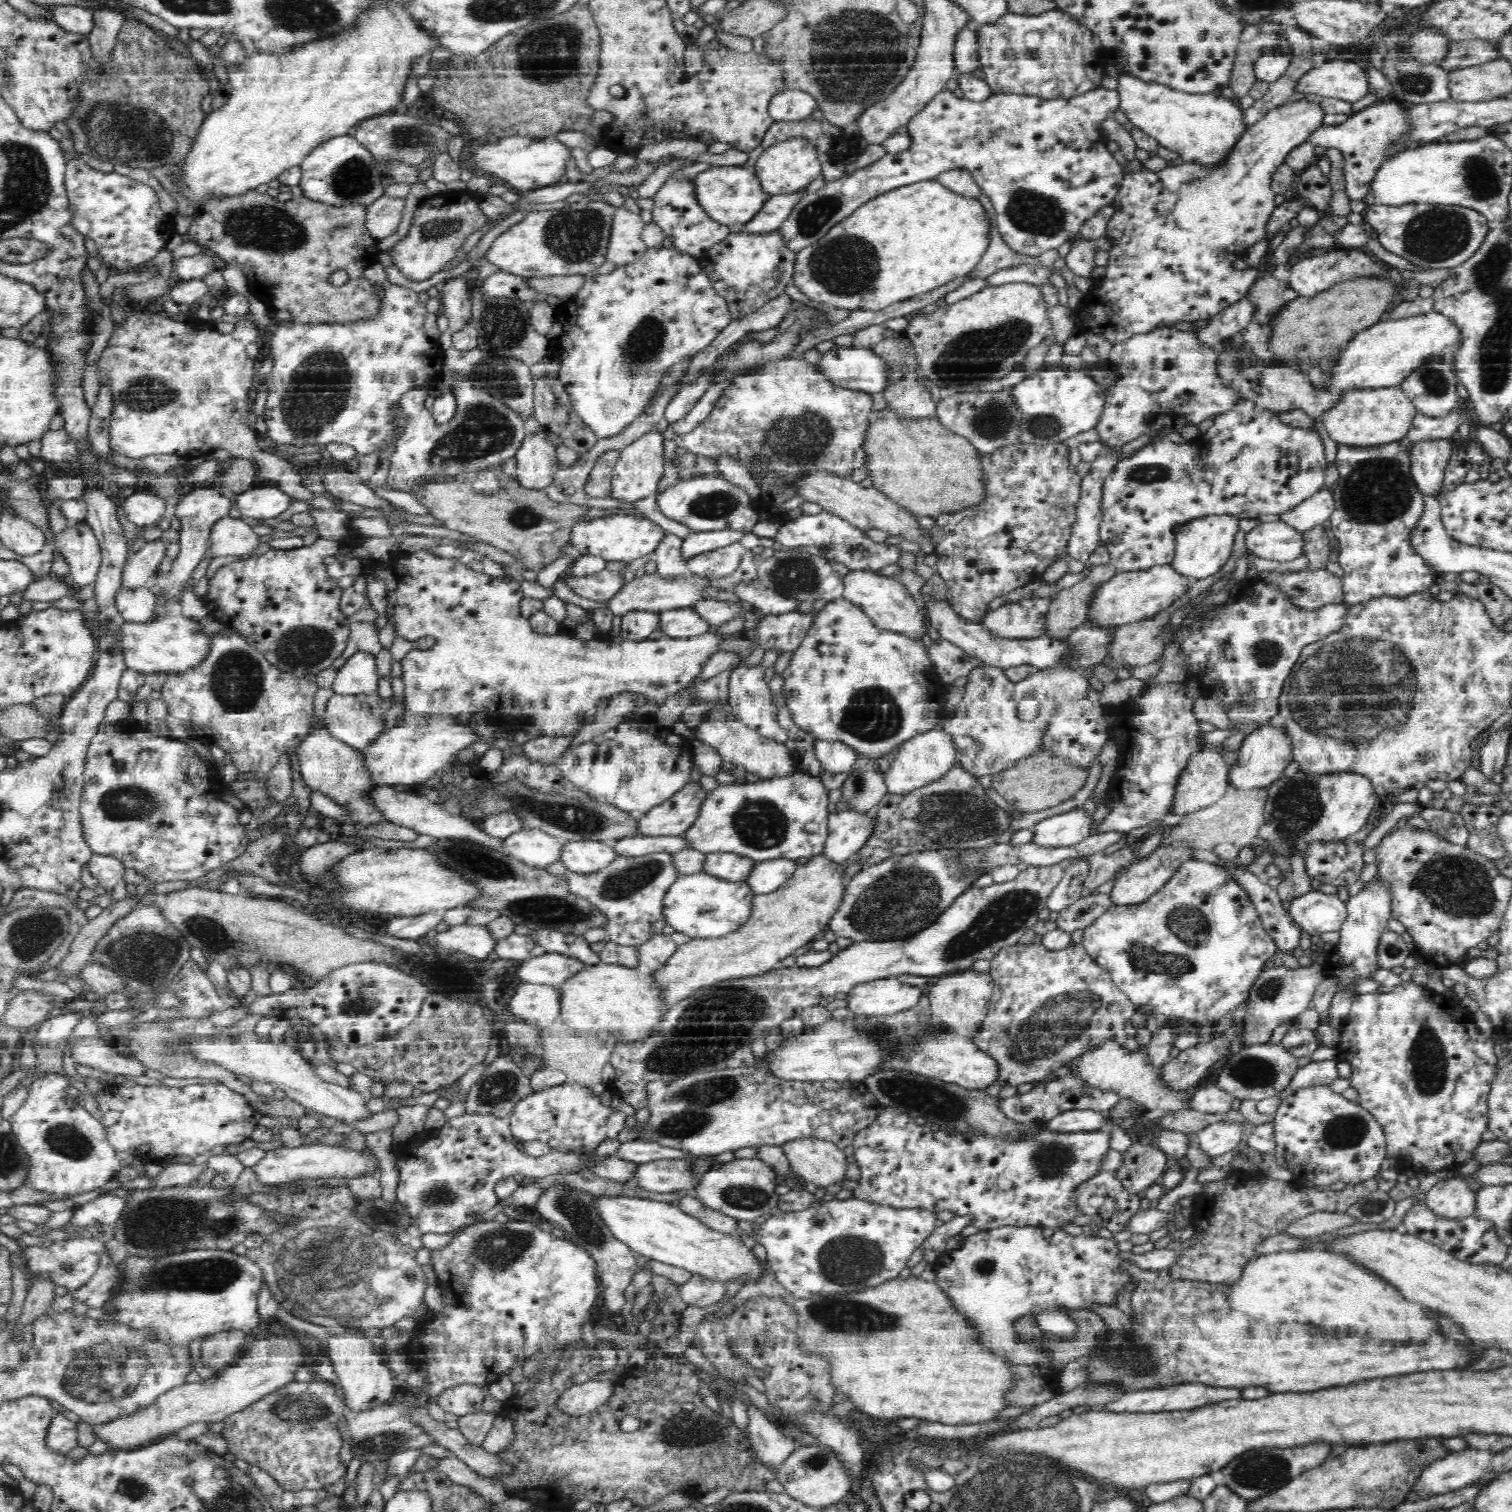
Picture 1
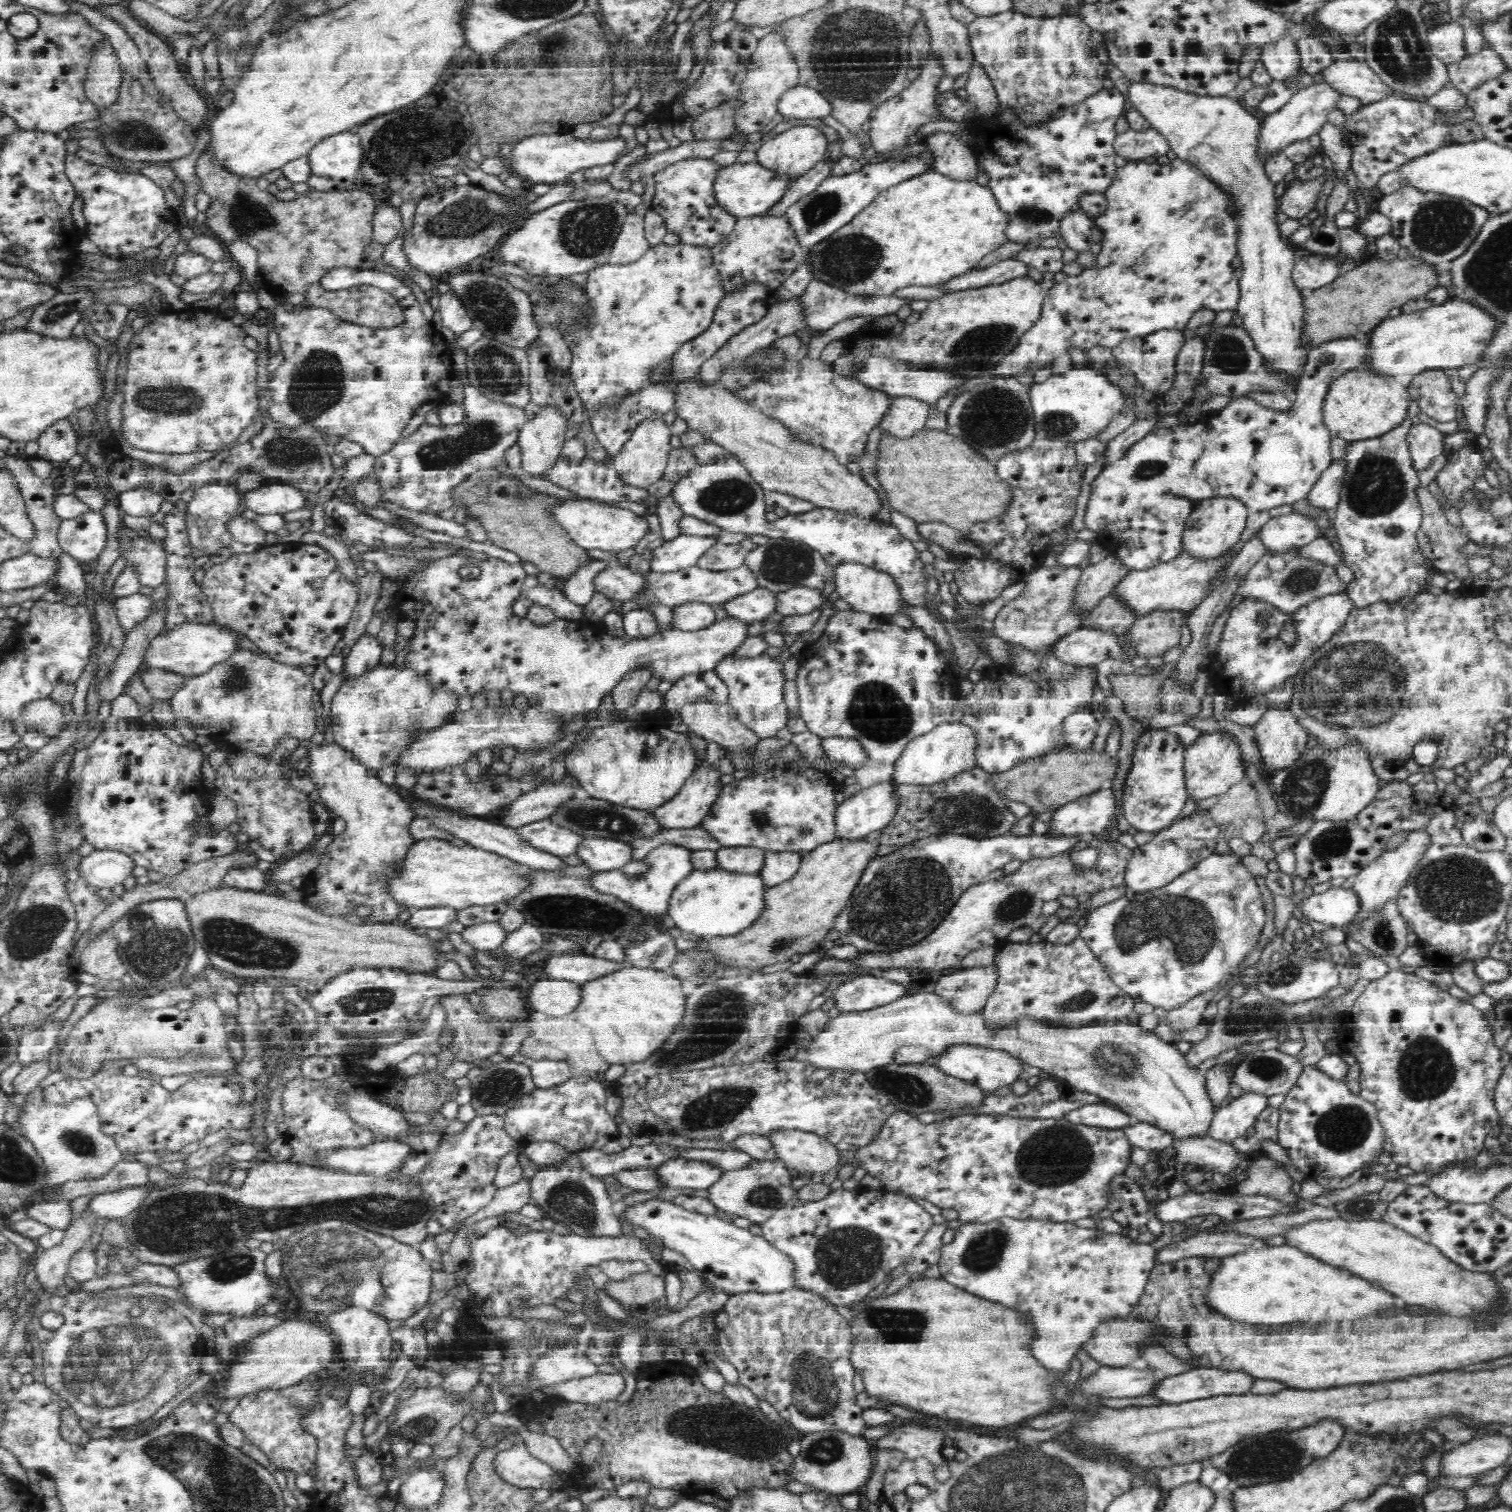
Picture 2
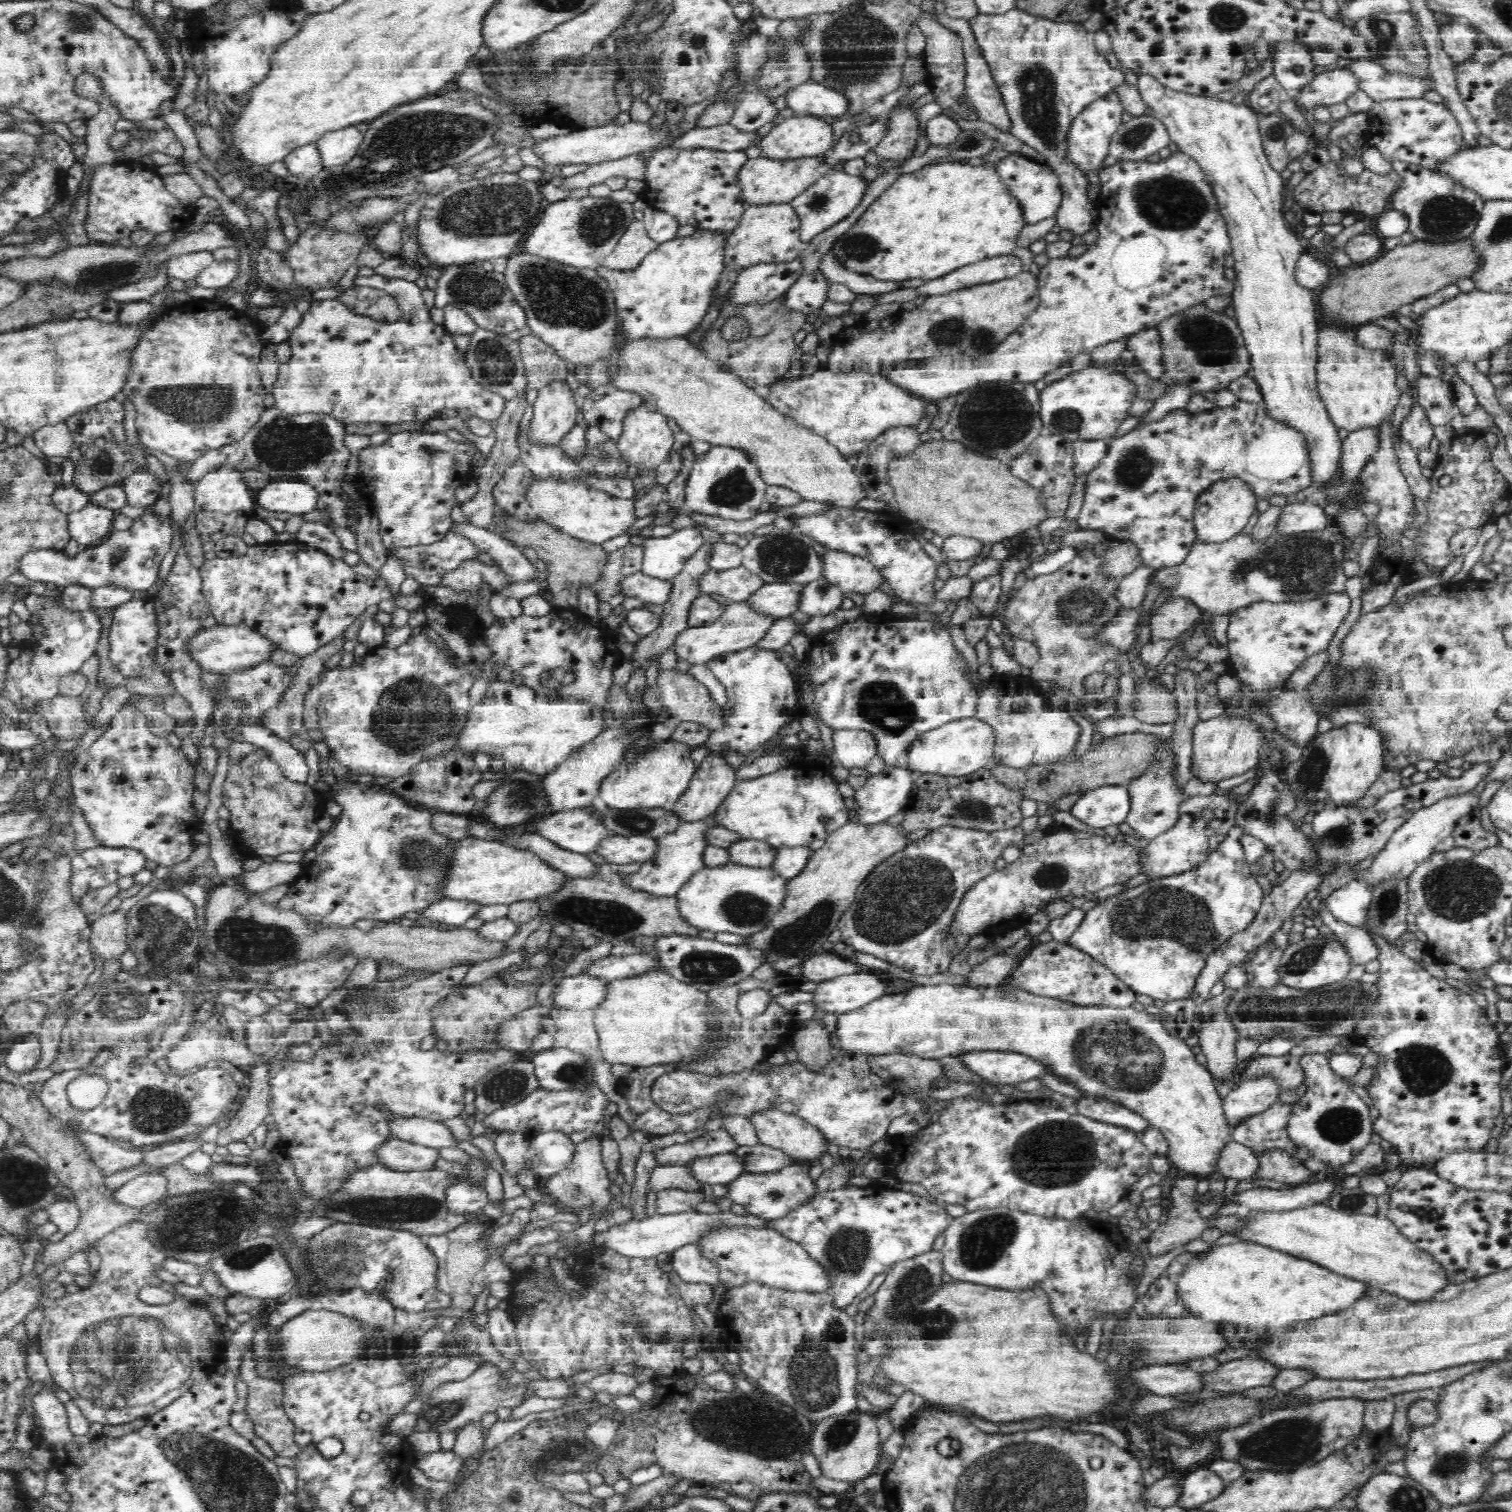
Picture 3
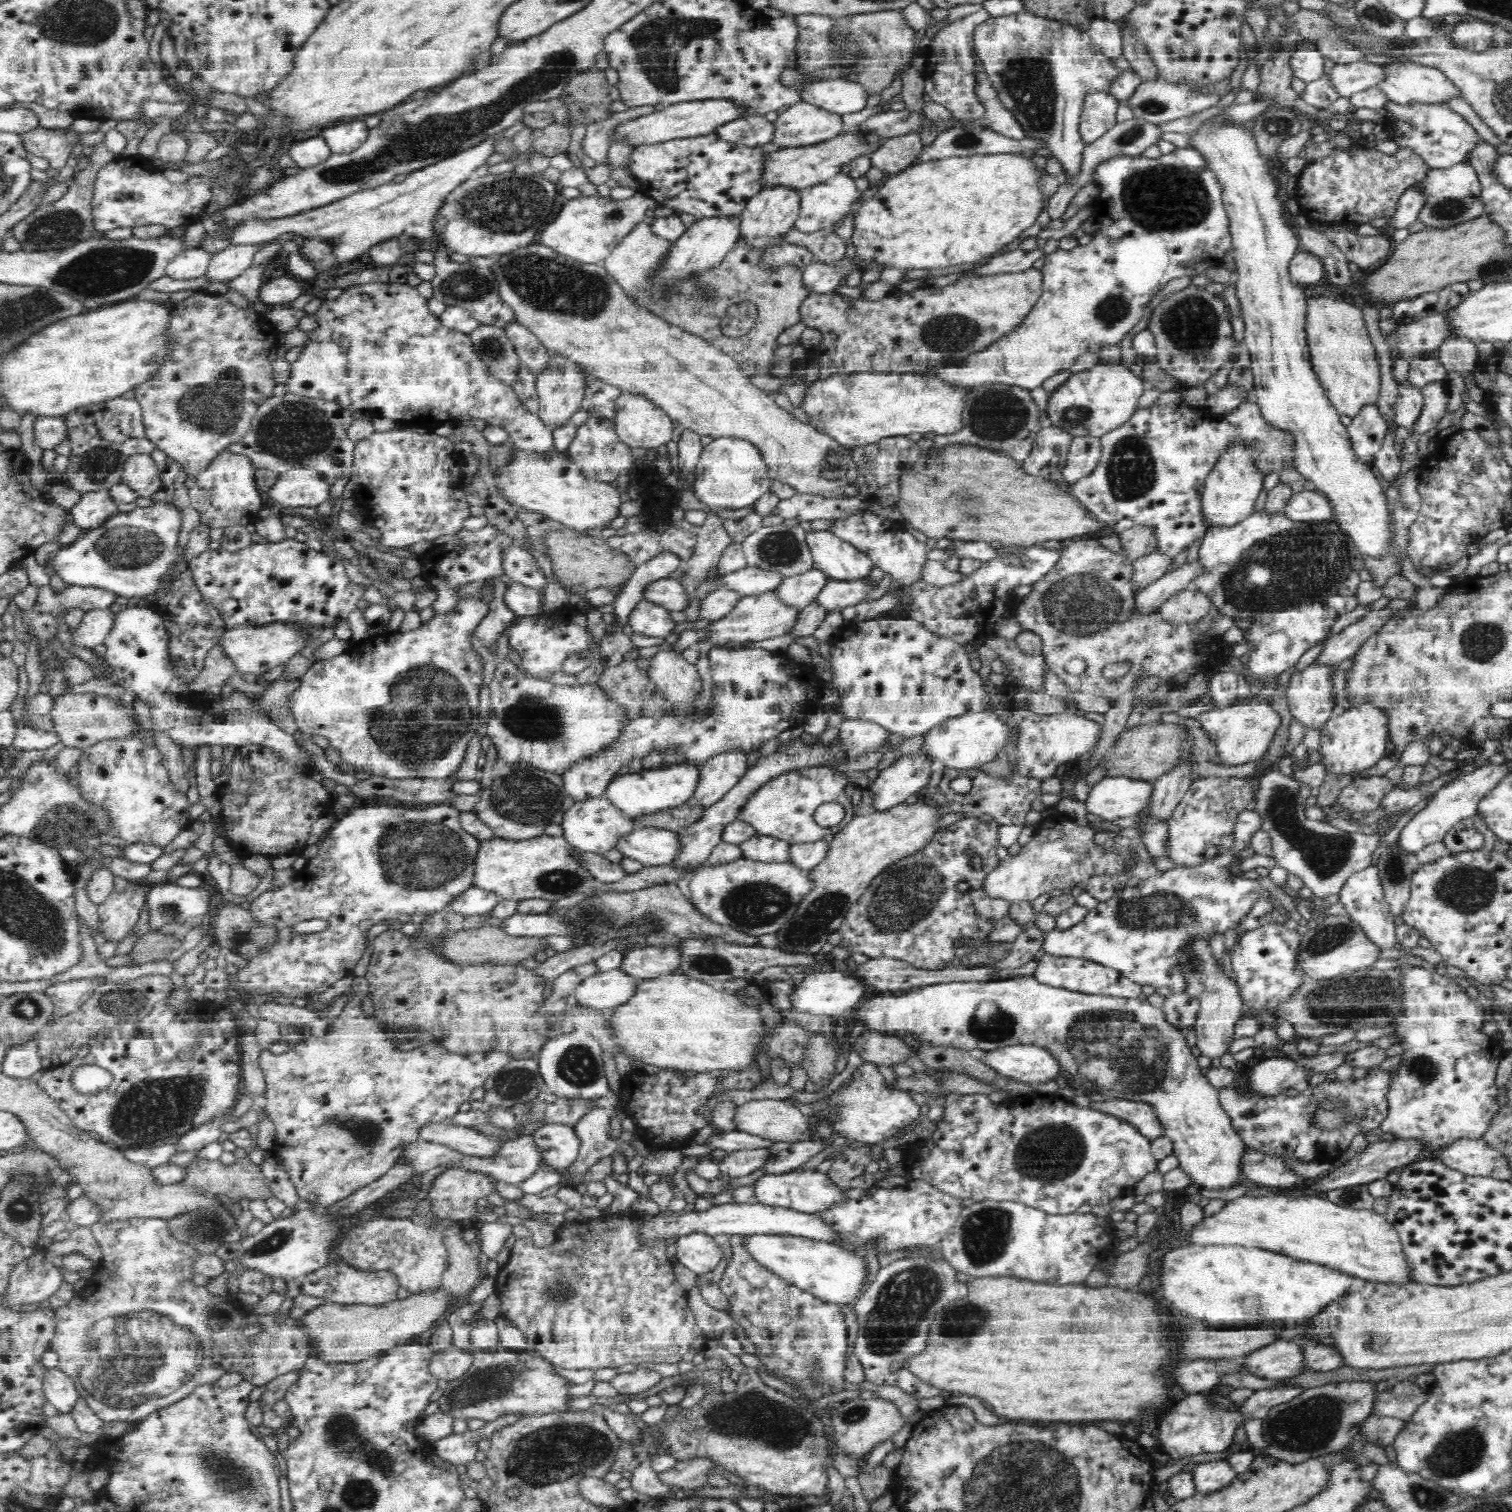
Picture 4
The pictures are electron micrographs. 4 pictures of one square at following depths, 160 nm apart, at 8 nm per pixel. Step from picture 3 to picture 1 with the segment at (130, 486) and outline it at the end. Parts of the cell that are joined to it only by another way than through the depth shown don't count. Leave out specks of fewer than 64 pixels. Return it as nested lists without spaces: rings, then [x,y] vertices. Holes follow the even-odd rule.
[[[139,487],[128,497],[121,499],[119,506],[128,520],[137,526],[153,525],[166,510],[164,499],[150,494],[145,487]]]

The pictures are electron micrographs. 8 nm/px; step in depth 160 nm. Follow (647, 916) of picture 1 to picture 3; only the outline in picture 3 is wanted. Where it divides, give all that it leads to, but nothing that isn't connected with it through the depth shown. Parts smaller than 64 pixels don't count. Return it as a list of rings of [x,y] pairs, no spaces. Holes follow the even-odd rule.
[[[718,810],[708,817],[680,823],[674,832],[659,838],[660,850],[657,855],[643,863],[642,870],[638,874],[624,878],[624,881],[628,881],[628,884],[638,891],[652,892],[660,896],[676,895],[696,872],[706,868],[704,853],[708,846],[708,833],[720,825],[719,823]]]

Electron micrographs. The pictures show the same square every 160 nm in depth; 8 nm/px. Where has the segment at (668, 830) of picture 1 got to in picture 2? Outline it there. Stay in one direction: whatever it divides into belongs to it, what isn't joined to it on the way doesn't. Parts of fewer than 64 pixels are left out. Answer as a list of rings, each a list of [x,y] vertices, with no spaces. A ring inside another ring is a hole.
[[[706,760],[700,761],[690,779],[686,780],[684,788],[674,796],[672,800],[666,802],[662,807],[655,810],[656,819],[663,824],[665,828],[692,828],[700,825],[706,819],[706,816],[712,812],[714,804],[717,804],[718,798],[722,794],[725,786],[722,784],[722,770],[714,764],[708,764]]]

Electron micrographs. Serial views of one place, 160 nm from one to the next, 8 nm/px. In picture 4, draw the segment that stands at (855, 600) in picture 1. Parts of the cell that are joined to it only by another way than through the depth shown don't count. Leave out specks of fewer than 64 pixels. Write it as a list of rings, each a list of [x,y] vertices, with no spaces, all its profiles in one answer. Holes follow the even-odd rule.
[[[812,530],[806,533],[807,546],[811,550],[813,567],[823,570],[836,580],[852,580],[869,574],[873,562],[847,539],[829,530]]]

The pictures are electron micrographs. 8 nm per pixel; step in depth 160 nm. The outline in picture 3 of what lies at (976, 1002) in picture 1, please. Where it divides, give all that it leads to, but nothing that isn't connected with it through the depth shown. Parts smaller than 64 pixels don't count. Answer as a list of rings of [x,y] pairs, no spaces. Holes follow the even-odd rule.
[[[1000,953],[973,966],[967,976],[970,984],[974,986],[999,986],[1006,983],[1010,974],[1022,960],[1023,956],[1020,956],[1022,953]]]

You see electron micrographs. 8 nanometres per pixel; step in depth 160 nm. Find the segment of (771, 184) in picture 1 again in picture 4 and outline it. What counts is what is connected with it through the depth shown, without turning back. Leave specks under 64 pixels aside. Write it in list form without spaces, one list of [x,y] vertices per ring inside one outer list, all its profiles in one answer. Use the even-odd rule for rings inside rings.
[[[800,100],[782,112],[777,120],[774,140],[779,148],[816,144],[843,132],[842,115],[817,104]]]

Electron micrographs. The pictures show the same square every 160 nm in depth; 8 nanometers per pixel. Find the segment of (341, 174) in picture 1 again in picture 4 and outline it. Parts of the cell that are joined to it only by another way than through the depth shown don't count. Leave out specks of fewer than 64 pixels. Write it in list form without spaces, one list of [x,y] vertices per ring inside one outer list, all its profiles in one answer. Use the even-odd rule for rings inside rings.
[[[356,117],[343,124],[321,128],[320,135],[327,140],[333,152],[350,152],[367,139],[370,129],[364,117]]]

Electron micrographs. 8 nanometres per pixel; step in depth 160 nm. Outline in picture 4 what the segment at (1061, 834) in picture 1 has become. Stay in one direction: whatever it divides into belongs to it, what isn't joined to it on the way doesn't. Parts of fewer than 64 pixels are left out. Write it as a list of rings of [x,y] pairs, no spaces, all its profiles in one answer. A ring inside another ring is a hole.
[[[1106,776],[1091,787],[1085,806],[1104,820],[1136,817],[1148,806],[1154,792],[1154,781],[1126,776]]]

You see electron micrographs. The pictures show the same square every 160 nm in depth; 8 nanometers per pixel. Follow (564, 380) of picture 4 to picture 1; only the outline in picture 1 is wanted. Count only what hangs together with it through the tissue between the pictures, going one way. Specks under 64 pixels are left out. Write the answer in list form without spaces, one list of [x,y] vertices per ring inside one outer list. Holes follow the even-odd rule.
[[[547,427],[534,434],[527,433],[516,451],[516,478],[526,488],[545,488],[561,467],[555,446],[548,440]]]

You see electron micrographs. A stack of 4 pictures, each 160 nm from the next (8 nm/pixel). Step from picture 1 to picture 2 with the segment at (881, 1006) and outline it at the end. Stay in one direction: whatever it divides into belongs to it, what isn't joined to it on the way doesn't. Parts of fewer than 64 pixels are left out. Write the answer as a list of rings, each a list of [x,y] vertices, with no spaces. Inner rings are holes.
[[[871,974],[850,976],[832,992],[834,1006],[844,1012],[870,1010],[904,996],[908,988],[901,983]]]

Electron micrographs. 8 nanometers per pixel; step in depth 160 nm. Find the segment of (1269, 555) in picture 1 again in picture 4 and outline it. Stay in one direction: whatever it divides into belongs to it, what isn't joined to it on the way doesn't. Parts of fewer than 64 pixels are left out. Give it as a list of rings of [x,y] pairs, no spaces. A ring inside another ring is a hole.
[[[1316,488],[1294,493],[1284,511],[1296,520],[1324,520],[1333,516],[1330,499]]]

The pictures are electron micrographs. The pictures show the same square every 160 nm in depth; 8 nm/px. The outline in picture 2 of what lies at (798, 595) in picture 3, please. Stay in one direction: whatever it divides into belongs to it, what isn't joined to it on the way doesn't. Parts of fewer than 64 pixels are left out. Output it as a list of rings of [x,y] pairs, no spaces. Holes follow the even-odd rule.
[[[759,586],[723,603],[723,608],[727,614],[740,620],[748,623],[760,622],[777,611],[781,594],[782,592],[774,592],[769,588]]]

